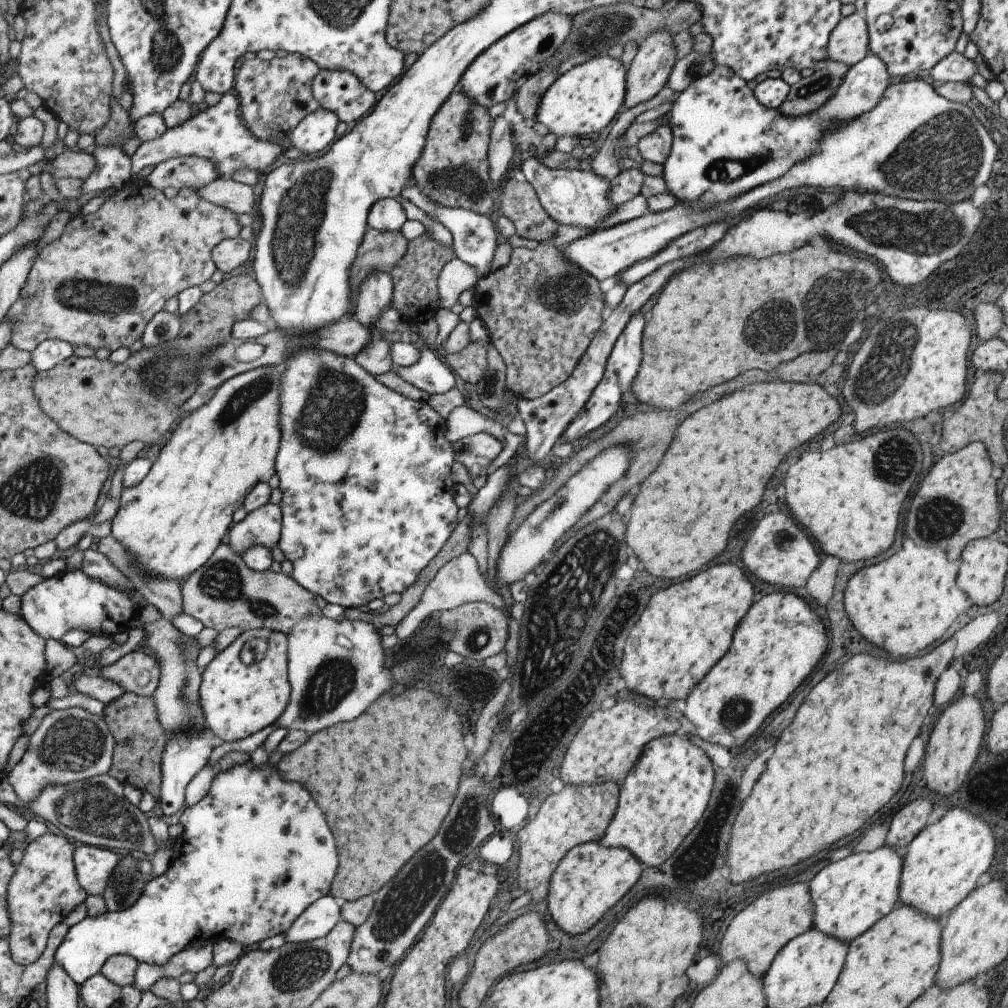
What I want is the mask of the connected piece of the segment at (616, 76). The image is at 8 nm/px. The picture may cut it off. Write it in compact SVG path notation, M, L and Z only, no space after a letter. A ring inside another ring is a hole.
M605 53L595 55L580 65L560 74L543 93L536 108L536 120L555 136L585 136L591 132L603 133L614 122L615 114L622 110L626 83L626 68Z

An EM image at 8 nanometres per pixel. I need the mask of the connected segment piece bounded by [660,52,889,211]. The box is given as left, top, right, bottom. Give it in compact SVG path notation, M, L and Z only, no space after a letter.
M868 52L859 62L851 65L842 76L832 95L813 112L790 117L777 109L765 108L757 102L753 91L738 74L723 65L715 65L707 74L692 80L677 98L671 102L667 113L672 132L669 156L662 164L661 178L666 192L683 207L689 209L711 209L722 205L739 194L745 194L759 184L783 176L792 166L807 160L820 147L826 131L845 126L868 110L871 110L884 95L889 84L889 75L879 57Z

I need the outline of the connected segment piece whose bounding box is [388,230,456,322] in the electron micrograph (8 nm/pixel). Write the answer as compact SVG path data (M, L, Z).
M426 230L421 235L408 241L405 254L388 272L392 280L392 299L390 306L398 310L407 322L421 321L433 316L440 308L436 280L443 266L455 258L456 256L451 246L440 244Z

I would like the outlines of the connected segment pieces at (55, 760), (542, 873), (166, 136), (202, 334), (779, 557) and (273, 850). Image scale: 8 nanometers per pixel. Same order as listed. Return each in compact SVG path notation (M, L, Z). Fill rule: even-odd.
M81 707L58 708L49 711L29 736L26 750L14 768L5 776L15 796L21 802L38 797L45 785L70 783L91 779L107 773L113 764L115 742L101 716Z
M611 781L599 782L589 786L564 785L560 792L545 797L533 819L517 832L516 841L517 848L519 848L517 850L519 860L517 860L517 882L514 887L527 894L533 904L545 898L548 880L557 863L568 850L581 843L597 842L599 840L615 812L618 786L619 784Z
M232 90L222 94L222 97L213 106L202 105L198 107L196 113L191 115L180 125L166 129L160 137L150 141L142 141L137 150L130 156L132 170L130 178L145 166L155 166L161 161L193 155L202 159L207 159L214 164L216 174L221 177L229 177L239 168L249 170L263 170L269 168L281 154L288 154L281 145L263 140L251 134L250 130L243 126L237 117L237 95Z
M251 273L222 279L210 292L203 293L200 299L178 319L180 328L176 338L179 338L178 342L181 345L151 349L142 347L142 350L137 354L130 354L130 357L120 365L110 363L108 358L99 361L94 356L81 358L71 355L63 362L35 373L34 378L30 380L33 398L39 408L63 432L82 443L95 447L101 445L103 448L113 448L113 446L121 448L133 440L140 440L144 444L160 442L170 423L181 413L177 407L197 390L196 372L204 352L228 339L231 325L247 319L249 310L259 304L260 298L259 285L254 281Z
M783 512L763 516L745 542L740 555L745 570L753 578L777 588L801 588L811 571L819 564L819 556L811 540L805 536L801 526Z
M250 761L231 765L228 769L220 769L218 773L215 773L207 794L194 805L185 806L175 817L175 820L182 826L182 832L175 840L173 858L165 872L145 882L139 898L125 910L107 911L103 914L87 916L68 928L61 944L59 944L57 950L54 950L54 960L60 964L60 967L63 967L63 970L71 977L74 983L82 983L90 976L99 973L99 968L111 954L129 954L138 963L157 963L162 965L169 962L175 953L196 943L210 943L210 941L217 942L225 939L233 940L233 942L237 942L243 947L255 944L255 942L261 942L278 934L284 934L303 910L318 898L328 894L333 876L335 876L335 870L337 870L335 840L333 840L325 820L323 820L321 810L315 806L315 802L309 796L309 792L299 782L281 779L279 773L276 766L267 765L267 762L265 765L255 767L251 765Z

